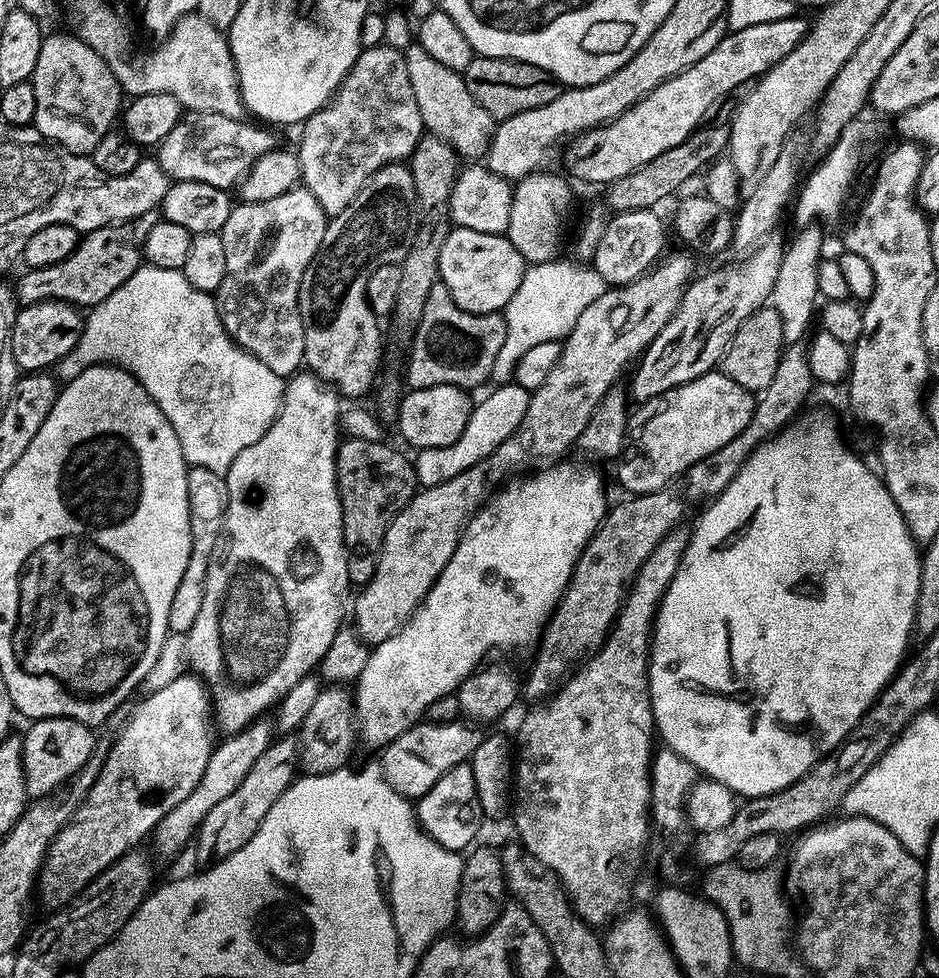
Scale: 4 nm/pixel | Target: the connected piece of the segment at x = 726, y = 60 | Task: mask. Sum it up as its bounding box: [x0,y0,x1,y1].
[564,14,809,186]

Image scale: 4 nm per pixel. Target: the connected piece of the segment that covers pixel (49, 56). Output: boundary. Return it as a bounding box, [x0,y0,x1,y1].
[31,32,122,154]

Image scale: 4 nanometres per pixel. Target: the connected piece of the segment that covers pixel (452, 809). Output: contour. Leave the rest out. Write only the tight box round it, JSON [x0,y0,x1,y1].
[414,763,482,852]

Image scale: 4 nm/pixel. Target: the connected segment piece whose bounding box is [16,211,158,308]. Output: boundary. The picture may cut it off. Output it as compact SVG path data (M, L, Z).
M150 211L138 218L119 220L85 233L67 258L46 267L27 269L18 282L17 299L20 298L23 305L62 300L80 308L96 307L145 263L146 238L150 230L154 230L157 219L157 213Z

